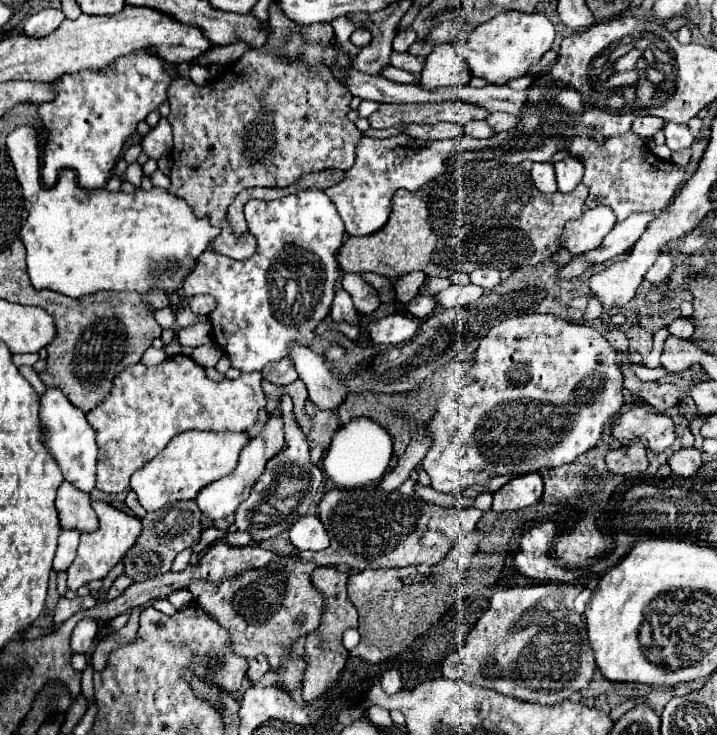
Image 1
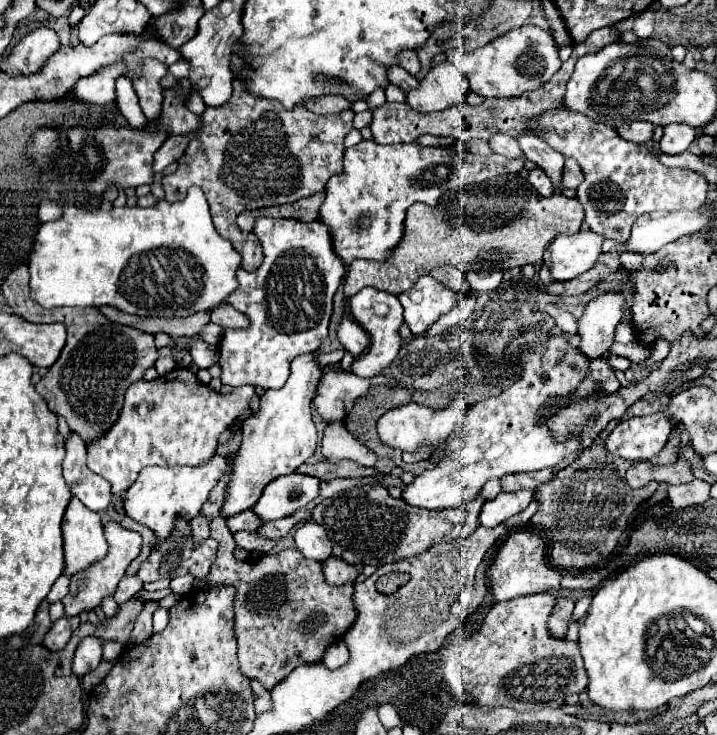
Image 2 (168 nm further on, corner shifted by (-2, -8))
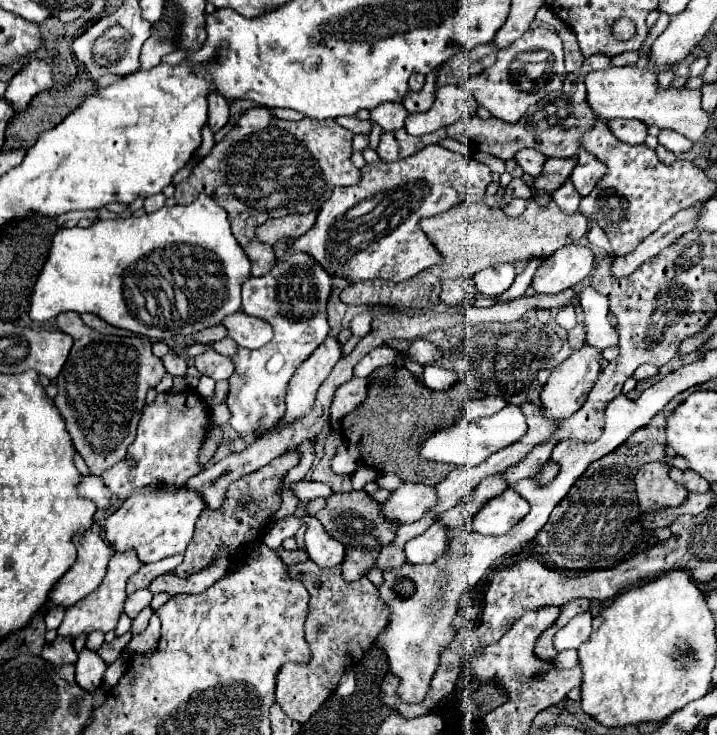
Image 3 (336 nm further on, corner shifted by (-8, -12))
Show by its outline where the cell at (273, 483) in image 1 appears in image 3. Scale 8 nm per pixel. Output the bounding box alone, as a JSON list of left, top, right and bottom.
[292,480,332,502]

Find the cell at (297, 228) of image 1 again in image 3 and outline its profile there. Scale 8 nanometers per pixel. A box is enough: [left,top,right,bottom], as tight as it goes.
[226,238,332,434]

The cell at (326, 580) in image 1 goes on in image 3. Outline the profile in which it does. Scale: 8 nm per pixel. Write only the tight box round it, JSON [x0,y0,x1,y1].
[342,548,378,580]

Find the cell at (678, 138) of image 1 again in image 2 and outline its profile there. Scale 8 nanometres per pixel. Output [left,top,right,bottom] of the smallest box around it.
[658,124,696,154]

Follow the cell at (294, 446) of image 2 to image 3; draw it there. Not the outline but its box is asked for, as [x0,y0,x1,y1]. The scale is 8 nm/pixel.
[280,338,342,426]

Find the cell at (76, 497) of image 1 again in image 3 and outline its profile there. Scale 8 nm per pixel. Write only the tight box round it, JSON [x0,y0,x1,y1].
[46,522,114,608]

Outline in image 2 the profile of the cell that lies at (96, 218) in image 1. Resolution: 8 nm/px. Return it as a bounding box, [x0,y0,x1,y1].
[26,128,240,318]

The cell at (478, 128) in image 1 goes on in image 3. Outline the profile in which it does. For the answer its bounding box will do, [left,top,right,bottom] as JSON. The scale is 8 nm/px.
[514,148,546,178]

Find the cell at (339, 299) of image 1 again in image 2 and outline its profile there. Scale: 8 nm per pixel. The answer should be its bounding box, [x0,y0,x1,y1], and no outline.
[338,318,370,358]

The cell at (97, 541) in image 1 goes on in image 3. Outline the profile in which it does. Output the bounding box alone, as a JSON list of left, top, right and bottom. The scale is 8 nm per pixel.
[58,550,142,638]

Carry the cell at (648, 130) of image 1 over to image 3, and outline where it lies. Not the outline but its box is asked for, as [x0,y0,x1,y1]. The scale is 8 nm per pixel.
[608,120,648,144]

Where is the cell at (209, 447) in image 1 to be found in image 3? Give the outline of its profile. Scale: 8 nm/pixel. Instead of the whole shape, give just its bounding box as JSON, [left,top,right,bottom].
[104,488,204,562]

